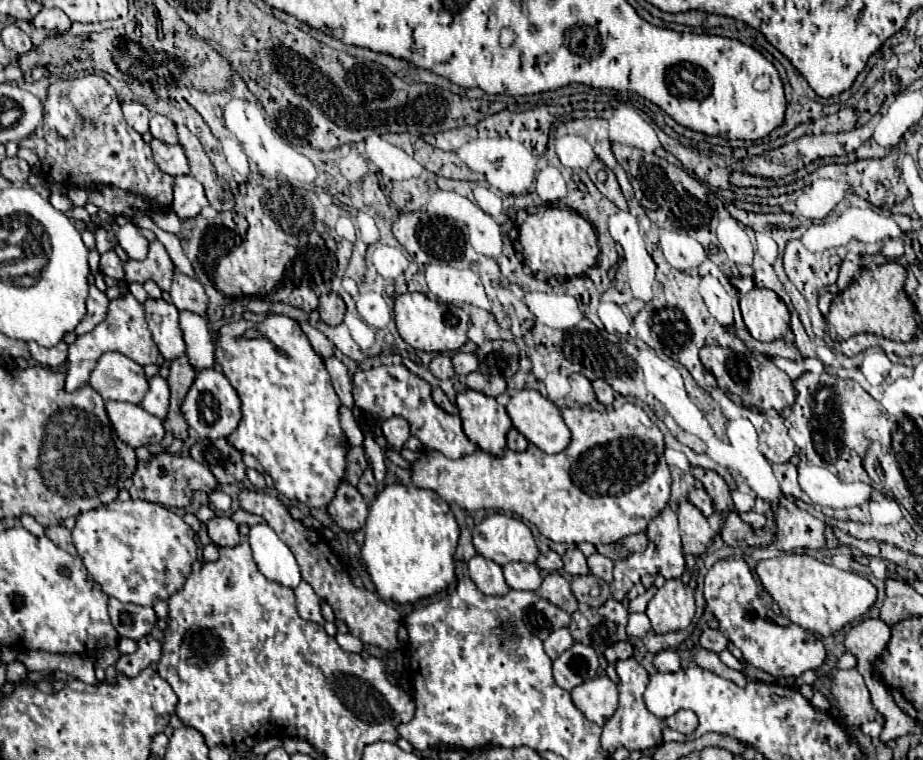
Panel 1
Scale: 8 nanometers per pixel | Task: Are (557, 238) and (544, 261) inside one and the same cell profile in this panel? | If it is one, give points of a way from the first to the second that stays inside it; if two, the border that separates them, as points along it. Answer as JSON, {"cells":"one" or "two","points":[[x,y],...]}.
{"cells":"one","points":[[544,257]]}

